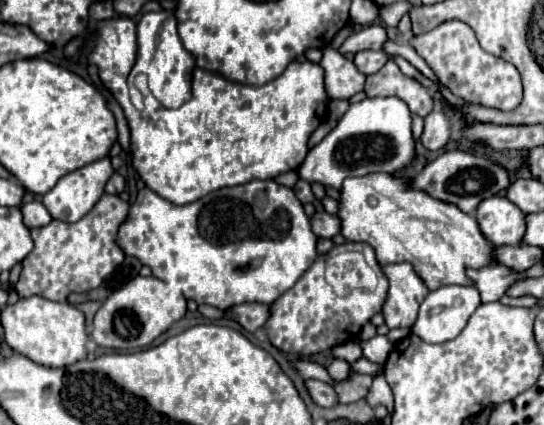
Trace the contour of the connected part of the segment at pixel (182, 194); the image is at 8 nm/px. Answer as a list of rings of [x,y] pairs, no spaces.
[[[112,18],[98,22],[100,38],[96,48],[90,52],[88,60],[98,66],[102,84],[112,92],[118,104],[124,110],[124,116],[130,126],[130,150],[132,150],[132,166],[146,182],[150,190],[170,200],[172,204],[188,204],[194,202],[214,190],[224,186],[238,186],[250,180],[270,180],[288,170],[298,170],[308,154],[308,140],[314,130],[322,124],[328,110],[328,94],[324,90],[324,70],[314,62],[294,60],[288,68],[264,86],[248,86],[228,82],[220,74],[202,72],[198,68],[192,70],[192,98],[176,110],[164,106],[146,106],[142,112],[136,110],[130,102],[128,94],[128,74],[136,62],[136,24],[126,18]]]

